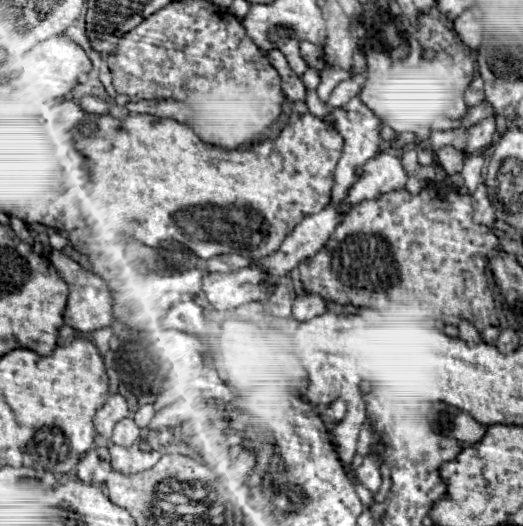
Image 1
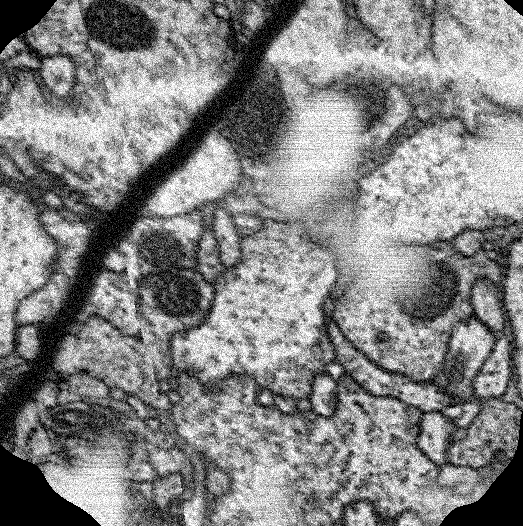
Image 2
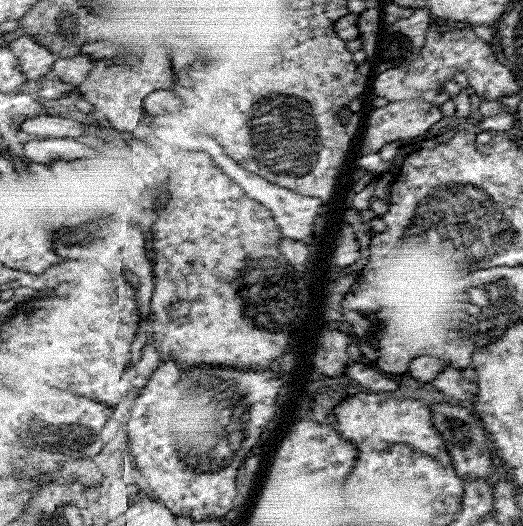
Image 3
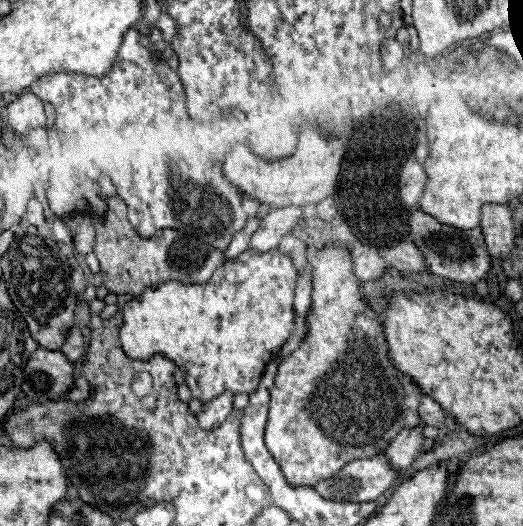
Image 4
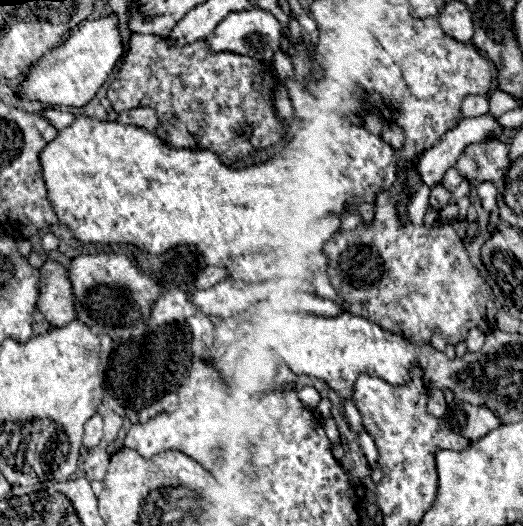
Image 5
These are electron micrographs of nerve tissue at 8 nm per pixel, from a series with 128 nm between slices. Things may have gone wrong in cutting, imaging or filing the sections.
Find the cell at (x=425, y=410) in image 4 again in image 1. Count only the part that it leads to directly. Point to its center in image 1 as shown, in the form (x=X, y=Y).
(x=177, y=110)

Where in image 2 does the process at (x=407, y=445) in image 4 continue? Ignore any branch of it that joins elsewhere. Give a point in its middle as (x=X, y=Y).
(x=485, y=301)

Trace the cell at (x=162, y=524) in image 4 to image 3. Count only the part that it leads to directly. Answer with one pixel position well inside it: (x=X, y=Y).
(x=8, y=76)

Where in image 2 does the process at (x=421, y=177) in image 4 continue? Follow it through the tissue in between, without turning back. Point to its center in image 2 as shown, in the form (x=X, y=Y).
(x=295, y=92)

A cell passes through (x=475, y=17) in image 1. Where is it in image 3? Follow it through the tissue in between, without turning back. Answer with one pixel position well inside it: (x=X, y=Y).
(x=34, y=59)

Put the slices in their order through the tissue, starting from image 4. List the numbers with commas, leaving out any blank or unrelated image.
4, 2, 5, 1, 3

